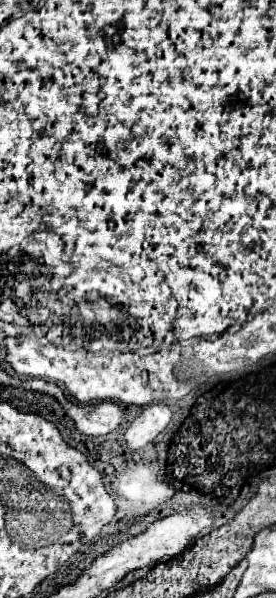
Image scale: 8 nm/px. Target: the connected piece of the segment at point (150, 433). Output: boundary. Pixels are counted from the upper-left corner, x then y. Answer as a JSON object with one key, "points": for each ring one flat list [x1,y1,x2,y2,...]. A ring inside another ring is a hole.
{"points":[[158,403,158,405,148,405,126,429,124,433,124,441,126,447,130,451,138,451,144,445,148,445,150,441,156,439,158,433,162,433,166,429,166,425,172,419,172,411,168,409,168,405]]}

